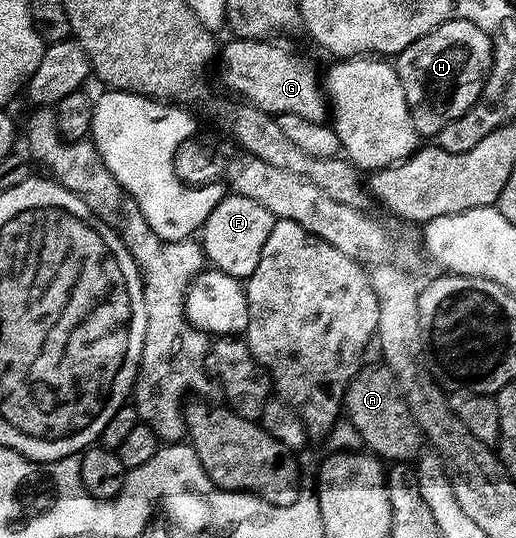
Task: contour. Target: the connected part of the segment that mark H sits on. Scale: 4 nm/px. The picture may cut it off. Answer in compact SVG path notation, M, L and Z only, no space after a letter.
M450 19L437 29L413 41L394 60L393 66L405 89L405 101L409 105L409 117L413 117L413 129L421 137L438 136L449 121L461 117L481 97L481 89L491 72L493 61L491 39L473 21Z

